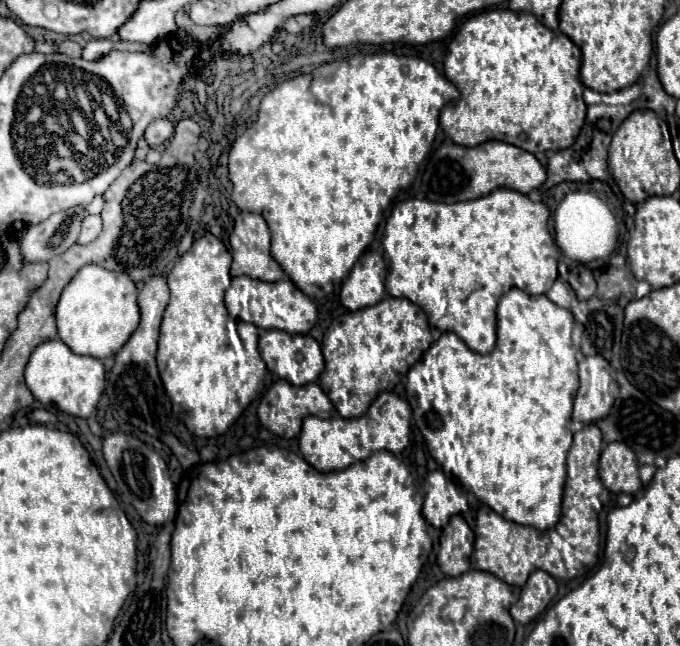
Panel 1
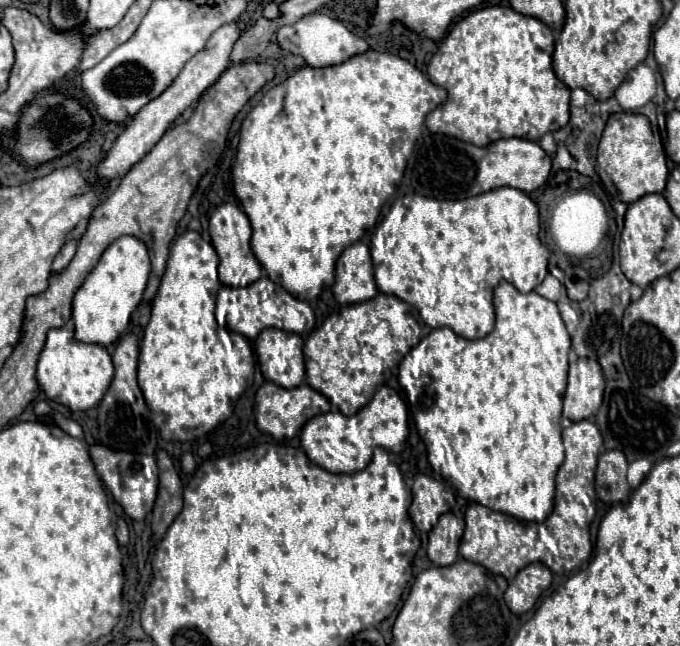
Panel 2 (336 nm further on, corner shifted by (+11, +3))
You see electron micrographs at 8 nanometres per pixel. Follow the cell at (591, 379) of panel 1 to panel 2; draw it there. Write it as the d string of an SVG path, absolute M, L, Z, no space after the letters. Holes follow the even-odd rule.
M579 358L569 368L569 384L565 390L563 416L579 422L597 414L603 400L605 380L597 360Z

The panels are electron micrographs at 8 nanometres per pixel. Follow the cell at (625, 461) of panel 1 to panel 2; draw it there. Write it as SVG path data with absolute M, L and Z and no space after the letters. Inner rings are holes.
M607 450L599 456L597 474L595 474L595 490L599 500L603 502L627 502L631 488L625 480L627 460L621 450Z

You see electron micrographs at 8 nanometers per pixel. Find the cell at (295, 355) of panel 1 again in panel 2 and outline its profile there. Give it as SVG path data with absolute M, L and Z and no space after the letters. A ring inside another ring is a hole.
M265 328L255 340L261 372L277 386L293 388L305 380L303 338L277 328Z

